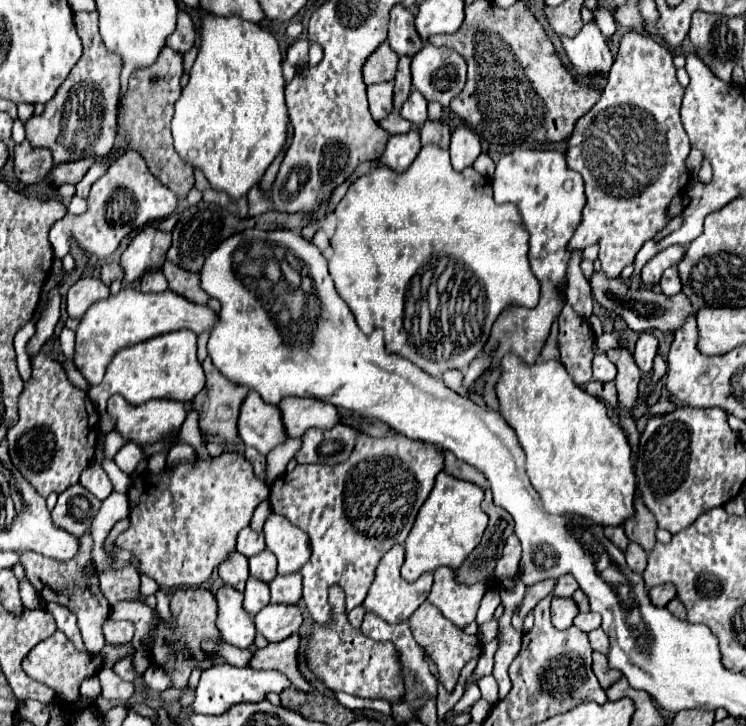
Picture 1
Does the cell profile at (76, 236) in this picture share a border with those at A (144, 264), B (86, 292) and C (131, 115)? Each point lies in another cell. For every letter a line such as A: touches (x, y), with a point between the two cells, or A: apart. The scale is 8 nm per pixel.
A: touches (148, 224)
B: apart
C: touches (153, 174)

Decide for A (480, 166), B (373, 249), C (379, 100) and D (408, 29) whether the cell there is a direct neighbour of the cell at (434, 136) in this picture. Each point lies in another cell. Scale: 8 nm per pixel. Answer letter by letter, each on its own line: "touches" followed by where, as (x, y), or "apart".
A: apart
B: touches (430, 143)
C: apart
D: apart

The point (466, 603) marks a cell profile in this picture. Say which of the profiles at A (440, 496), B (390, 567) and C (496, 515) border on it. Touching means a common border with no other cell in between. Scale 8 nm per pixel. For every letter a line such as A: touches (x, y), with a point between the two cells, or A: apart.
A: touches (444, 566)
B: touches (431, 586)
C: touches (467, 585)

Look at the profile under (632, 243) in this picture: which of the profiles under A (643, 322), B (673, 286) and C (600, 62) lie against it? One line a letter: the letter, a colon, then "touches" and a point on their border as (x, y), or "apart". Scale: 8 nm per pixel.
A: touches (608, 275)
B: apart
C: touches (612, 64)

